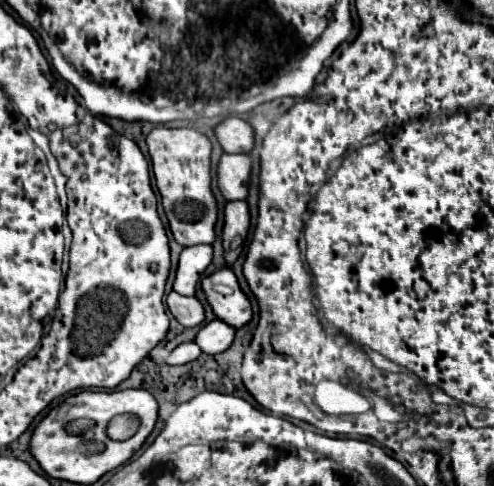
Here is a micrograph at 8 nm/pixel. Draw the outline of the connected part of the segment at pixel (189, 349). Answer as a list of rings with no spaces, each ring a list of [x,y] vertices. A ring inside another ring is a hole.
[[[188,341],[188,343],[180,343],[166,359],[168,365],[184,365],[184,363],[190,363],[194,359],[198,359],[198,355],[202,353],[202,349],[194,343],[194,341]]]

